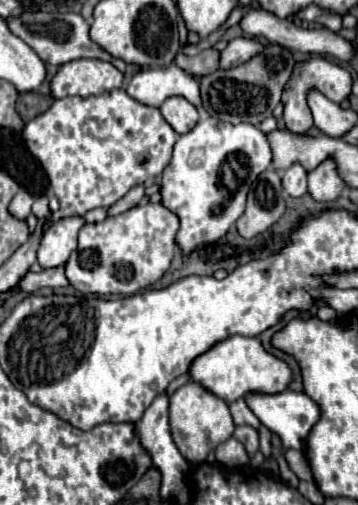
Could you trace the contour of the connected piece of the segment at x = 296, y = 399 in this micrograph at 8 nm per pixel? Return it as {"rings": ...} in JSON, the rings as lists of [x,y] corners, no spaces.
{"rings":[[[284,390],[284,392],[276,392],[276,394],[262,394],[262,392],[248,392],[244,396],[248,408],[252,410],[252,414],[256,414],[256,418],[274,434],[278,434],[282,438],[281,453],[276,458],[280,469],[280,477],[284,484],[297,489],[300,480],[290,470],[284,459],[284,452],[288,448],[296,448],[296,450],[304,450],[304,442],[308,436],[308,430],[312,430],[312,426],[316,424],[316,418],[320,418],[320,408],[316,406],[316,402],[312,402],[304,392],[292,392],[292,390]]]}

